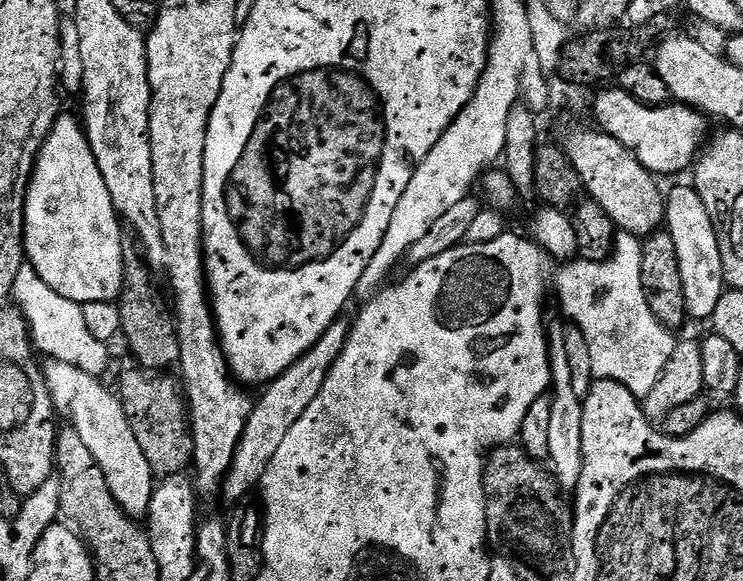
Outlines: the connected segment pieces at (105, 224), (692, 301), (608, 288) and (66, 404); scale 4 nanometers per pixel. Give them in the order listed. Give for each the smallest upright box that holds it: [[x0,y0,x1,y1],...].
[[24,114,126,306],[664,187,726,321],[556,232,677,400],[42,359,154,521]]

